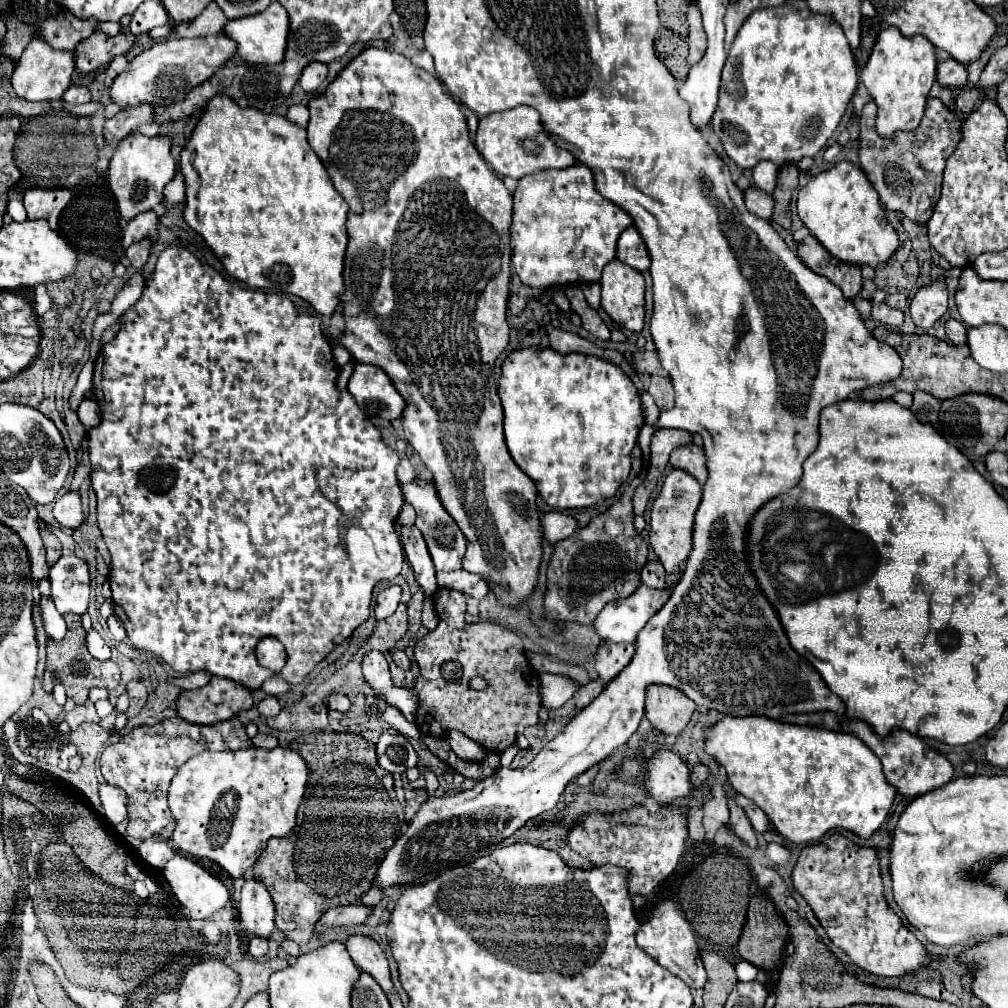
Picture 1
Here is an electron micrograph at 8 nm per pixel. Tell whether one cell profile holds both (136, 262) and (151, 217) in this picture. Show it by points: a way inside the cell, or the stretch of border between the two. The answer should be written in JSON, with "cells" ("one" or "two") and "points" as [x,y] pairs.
{"cells":"two","points":[[124,249],[127,249],[129,246],[132,246],[135,242],[140,242],[142,239],[145,238],[152,239],[153,244]]}

